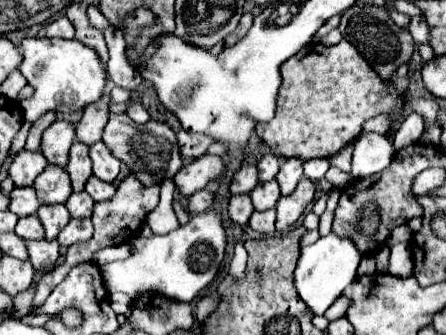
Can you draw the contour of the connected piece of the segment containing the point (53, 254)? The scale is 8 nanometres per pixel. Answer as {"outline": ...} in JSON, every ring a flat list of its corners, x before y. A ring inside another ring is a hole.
{"outline":[[27,241,29,263,35,271,51,271,59,257,59,243,57,241]]}

